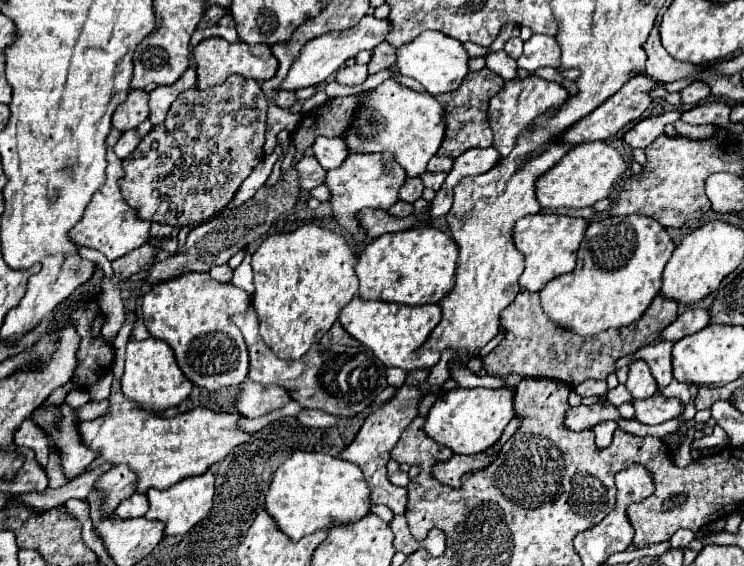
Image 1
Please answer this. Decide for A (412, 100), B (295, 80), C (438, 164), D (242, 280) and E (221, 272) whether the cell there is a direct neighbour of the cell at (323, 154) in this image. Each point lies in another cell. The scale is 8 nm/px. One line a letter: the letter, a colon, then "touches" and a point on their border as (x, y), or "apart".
A: touches (345, 143)
B: apart
C: apart
D: apart
E: apart

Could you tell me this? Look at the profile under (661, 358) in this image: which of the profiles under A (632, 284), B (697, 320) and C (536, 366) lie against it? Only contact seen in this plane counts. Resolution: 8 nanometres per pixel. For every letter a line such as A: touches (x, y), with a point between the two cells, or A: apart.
A: apart
B: touches (666, 340)
C: touches (632, 353)

